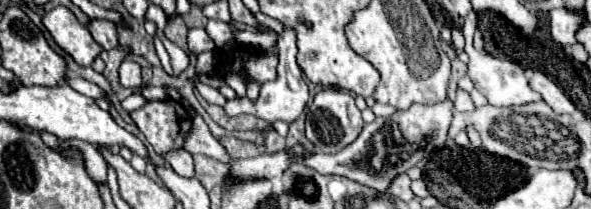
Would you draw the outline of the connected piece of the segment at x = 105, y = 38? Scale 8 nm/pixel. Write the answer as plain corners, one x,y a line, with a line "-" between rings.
91,18
87,24
87,30
91,32
91,36
105,48
105,50
113,50
119,46
119,34
113,22
109,20
101,20
101,18

